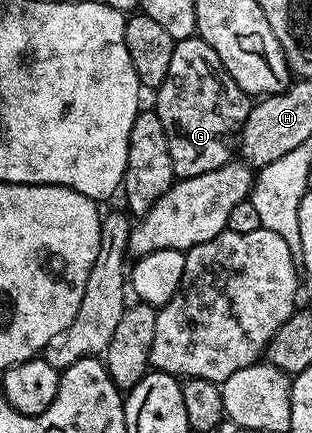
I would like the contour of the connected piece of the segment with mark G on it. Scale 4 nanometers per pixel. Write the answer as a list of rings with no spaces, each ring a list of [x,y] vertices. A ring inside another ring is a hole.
[[[198,36],[176,42],[169,72],[158,90],[154,91],[153,109],[165,127],[169,140],[169,156],[173,156],[176,179],[201,176],[221,168],[236,157],[239,131],[243,129],[253,102],[229,76],[221,56]]]

